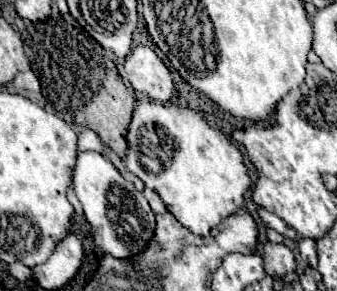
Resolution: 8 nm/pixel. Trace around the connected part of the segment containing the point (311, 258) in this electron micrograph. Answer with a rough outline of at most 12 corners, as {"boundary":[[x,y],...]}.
{"boundary":[[301,238],[297,246],[301,258],[317,268],[315,240]]}

